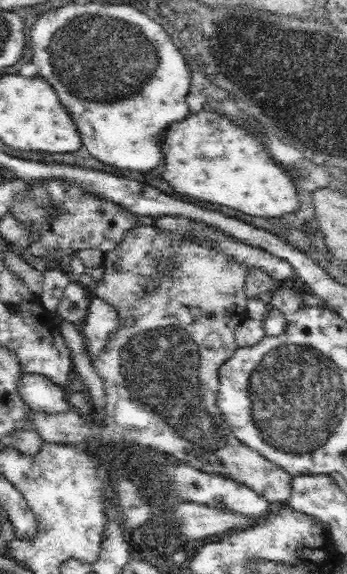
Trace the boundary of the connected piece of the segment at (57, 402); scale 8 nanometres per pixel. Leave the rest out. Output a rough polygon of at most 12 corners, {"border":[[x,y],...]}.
{"border":[[22,372],[16,387],[31,410],[71,409],[63,386]]}

